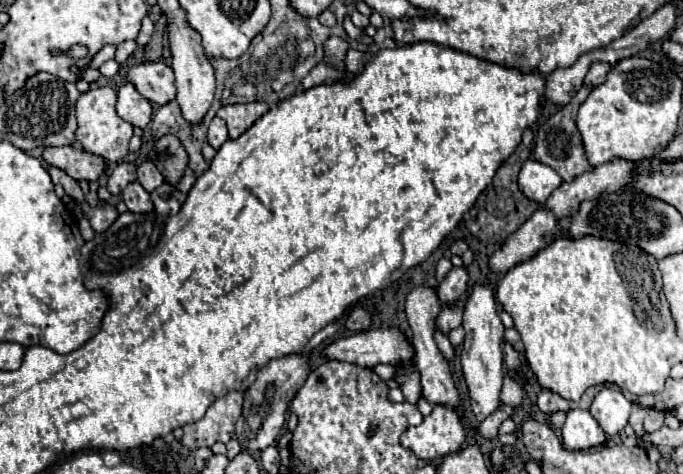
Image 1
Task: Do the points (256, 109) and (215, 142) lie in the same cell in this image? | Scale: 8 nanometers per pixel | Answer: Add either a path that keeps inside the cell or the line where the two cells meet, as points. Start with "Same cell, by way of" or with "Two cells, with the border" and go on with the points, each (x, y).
Two cells, with the border (217, 115), (220, 118), (222, 118), (222, 120), (224, 120), (224, 122), (227, 124), (229, 139)

